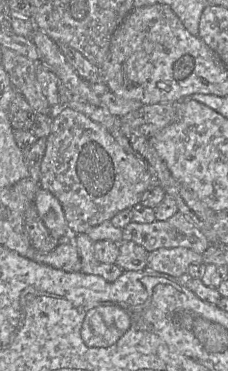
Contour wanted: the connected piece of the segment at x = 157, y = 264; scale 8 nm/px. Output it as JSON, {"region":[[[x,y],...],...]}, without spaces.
{"region":[[[159,248],[148,254],[147,268],[173,278],[185,278],[192,263],[202,262],[202,254],[188,248]]]}

